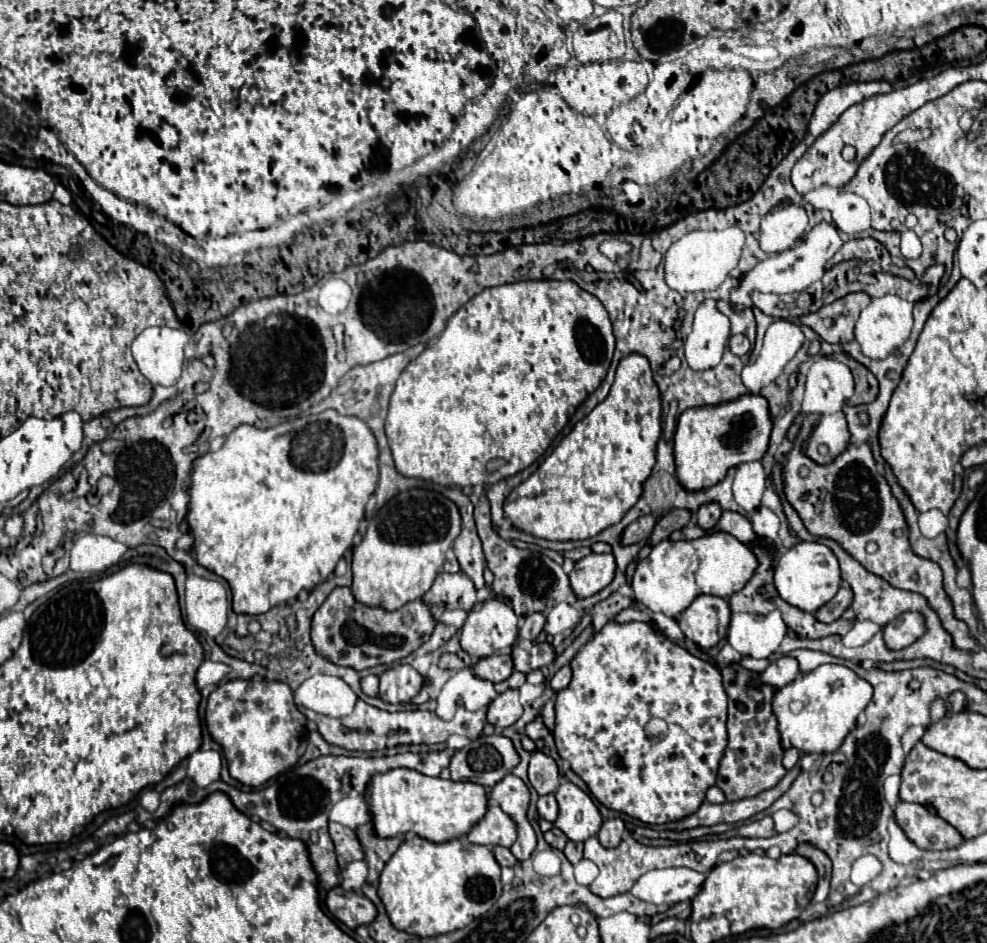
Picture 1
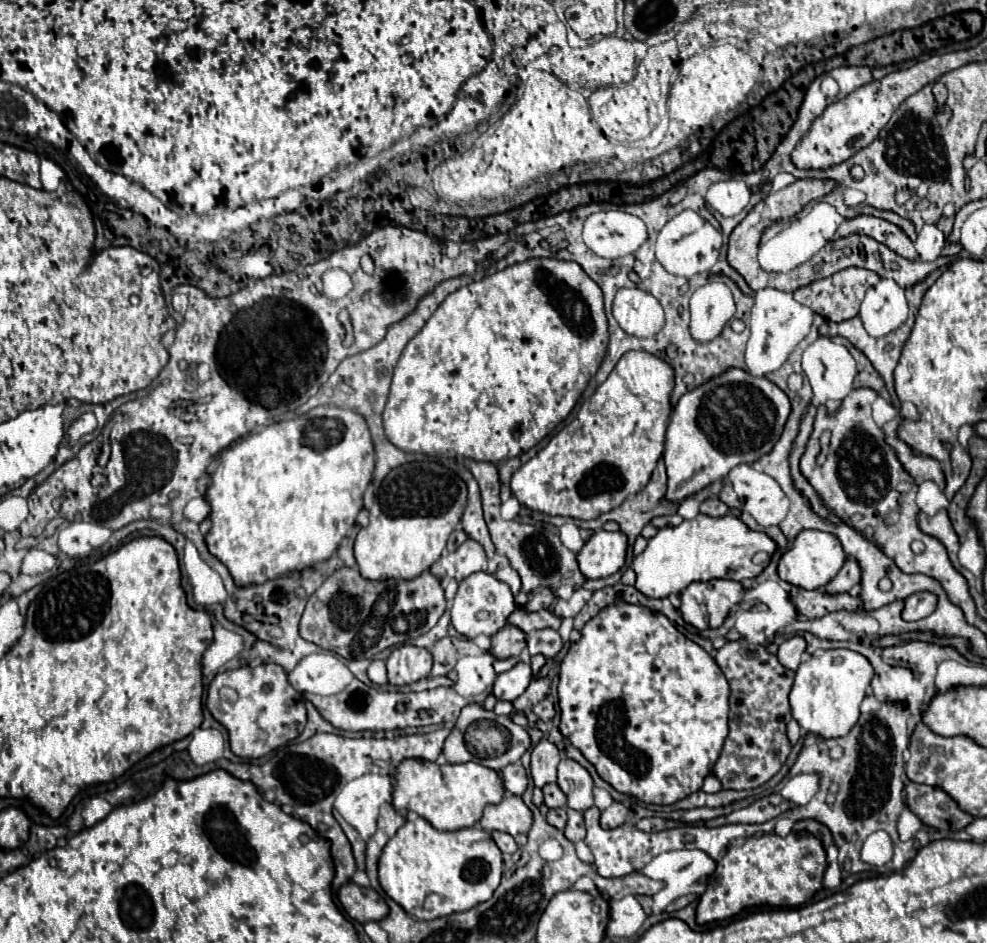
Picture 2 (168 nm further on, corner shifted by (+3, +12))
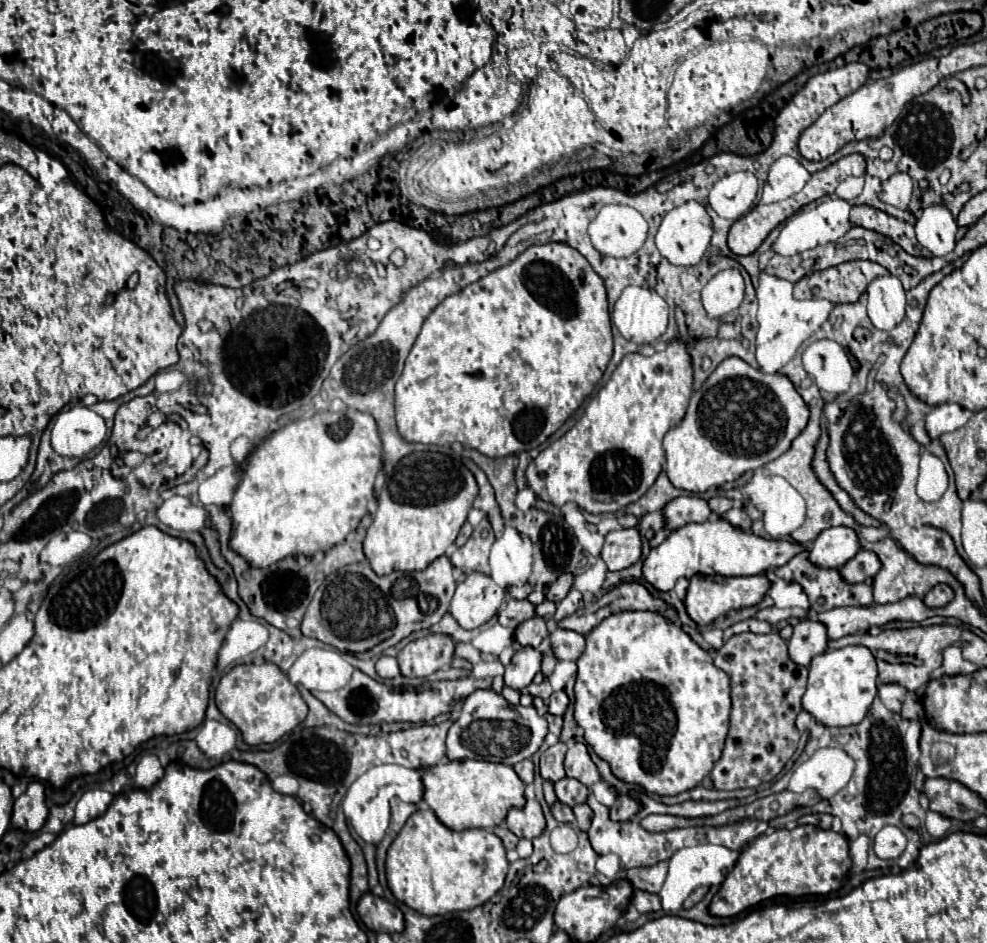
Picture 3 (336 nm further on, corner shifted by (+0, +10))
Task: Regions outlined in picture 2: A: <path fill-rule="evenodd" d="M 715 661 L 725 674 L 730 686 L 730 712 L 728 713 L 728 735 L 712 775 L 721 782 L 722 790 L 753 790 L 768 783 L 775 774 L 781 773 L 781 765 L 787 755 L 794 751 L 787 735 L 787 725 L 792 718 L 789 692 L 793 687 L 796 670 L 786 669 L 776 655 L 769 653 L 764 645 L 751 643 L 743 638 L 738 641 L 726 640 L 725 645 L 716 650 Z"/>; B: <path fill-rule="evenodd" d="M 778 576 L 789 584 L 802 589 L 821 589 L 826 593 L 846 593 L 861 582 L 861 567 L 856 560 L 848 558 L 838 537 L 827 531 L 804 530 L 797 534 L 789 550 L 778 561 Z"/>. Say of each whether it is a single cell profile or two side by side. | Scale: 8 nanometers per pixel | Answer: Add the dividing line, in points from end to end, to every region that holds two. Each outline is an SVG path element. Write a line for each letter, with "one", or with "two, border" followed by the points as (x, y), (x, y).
A: one
B: two, border (847, 557), (838, 571), (824, 585), (824, 588)

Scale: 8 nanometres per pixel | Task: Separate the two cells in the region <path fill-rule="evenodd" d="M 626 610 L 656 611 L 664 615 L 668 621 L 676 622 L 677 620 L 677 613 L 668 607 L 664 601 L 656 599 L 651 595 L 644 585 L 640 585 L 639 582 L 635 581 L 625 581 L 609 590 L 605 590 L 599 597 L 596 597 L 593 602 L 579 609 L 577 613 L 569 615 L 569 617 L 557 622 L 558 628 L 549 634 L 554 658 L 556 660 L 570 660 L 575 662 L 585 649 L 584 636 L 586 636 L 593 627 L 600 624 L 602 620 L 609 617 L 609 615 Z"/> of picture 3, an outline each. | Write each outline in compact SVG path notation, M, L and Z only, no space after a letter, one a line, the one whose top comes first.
M625 581L609 590L605 590L593 602L557 622L559 629L567 629L586 636L602 620L619 611L639 610L656 611L668 621L676 622L677 613L664 601L656 599L639 582Z
M554 629L549 634L556 660L576 661L585 649L585 639L580 633L567 629Z

